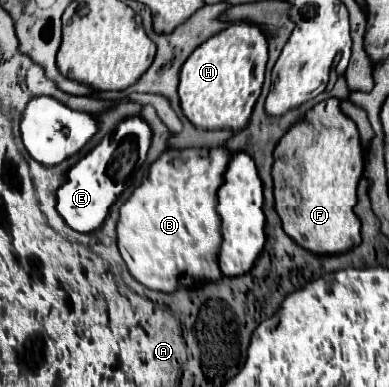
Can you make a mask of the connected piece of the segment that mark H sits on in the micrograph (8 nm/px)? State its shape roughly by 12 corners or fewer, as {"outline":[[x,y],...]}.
{"outline":[[234,22],[180,70],[188,120],[244,128],[262,90],[266,36]]}

